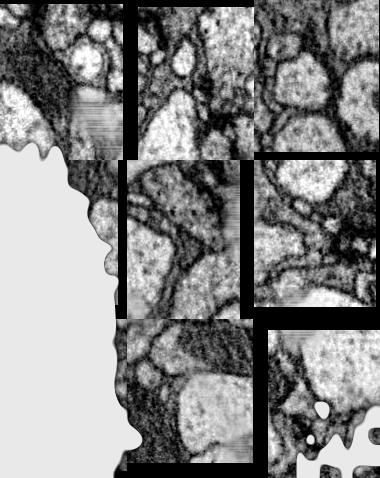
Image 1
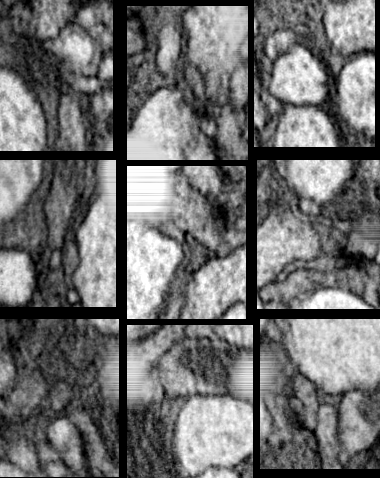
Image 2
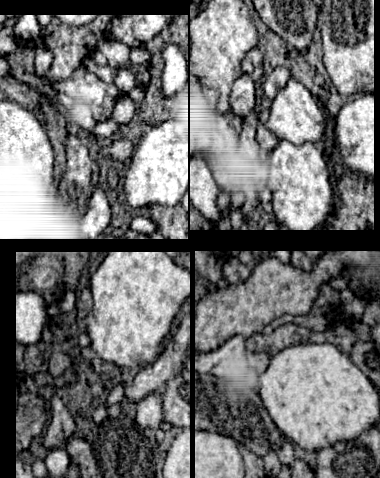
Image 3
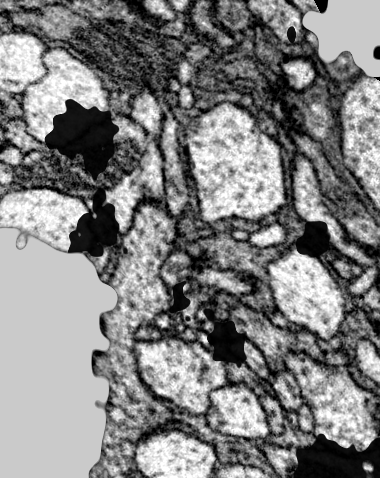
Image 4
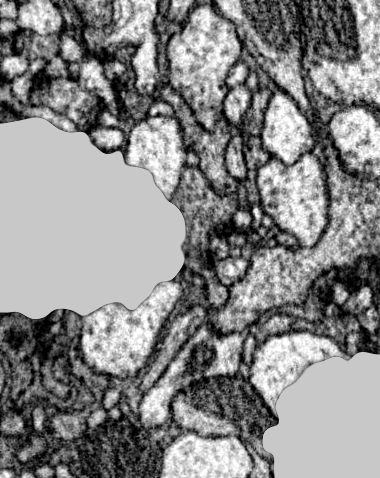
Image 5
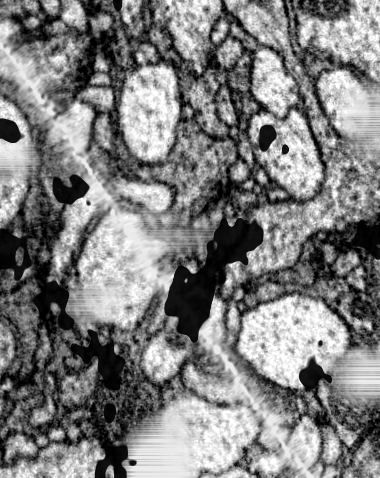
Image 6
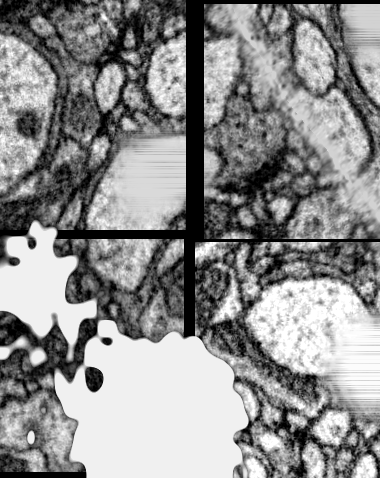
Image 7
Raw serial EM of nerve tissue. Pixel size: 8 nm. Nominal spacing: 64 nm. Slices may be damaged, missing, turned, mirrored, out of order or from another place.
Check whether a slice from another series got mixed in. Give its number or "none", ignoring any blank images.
none

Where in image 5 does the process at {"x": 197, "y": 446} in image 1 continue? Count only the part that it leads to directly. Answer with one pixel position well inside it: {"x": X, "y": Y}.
{"x": 193, "y": 470}

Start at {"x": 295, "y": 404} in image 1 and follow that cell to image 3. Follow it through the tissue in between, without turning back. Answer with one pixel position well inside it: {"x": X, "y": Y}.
{"x": 287, "y": 455}

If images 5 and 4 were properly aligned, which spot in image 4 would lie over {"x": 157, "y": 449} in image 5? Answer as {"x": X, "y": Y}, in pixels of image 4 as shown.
{"x": 118, "y": 89}

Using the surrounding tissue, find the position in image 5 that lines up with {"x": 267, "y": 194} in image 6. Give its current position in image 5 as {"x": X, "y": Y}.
{"x": 275, "y": 238}

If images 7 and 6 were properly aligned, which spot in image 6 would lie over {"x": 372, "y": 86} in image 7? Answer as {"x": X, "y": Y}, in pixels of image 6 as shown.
{"x": 334, "y": 109}

